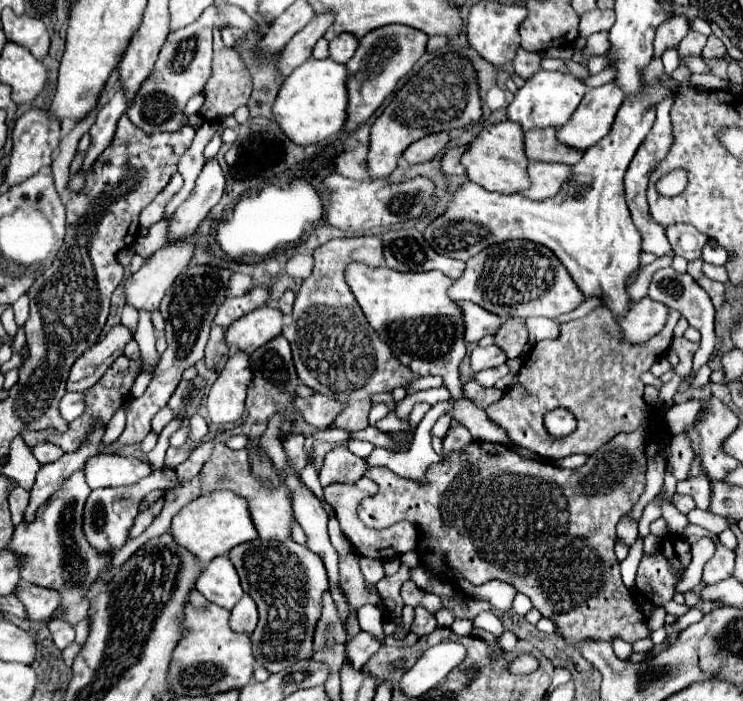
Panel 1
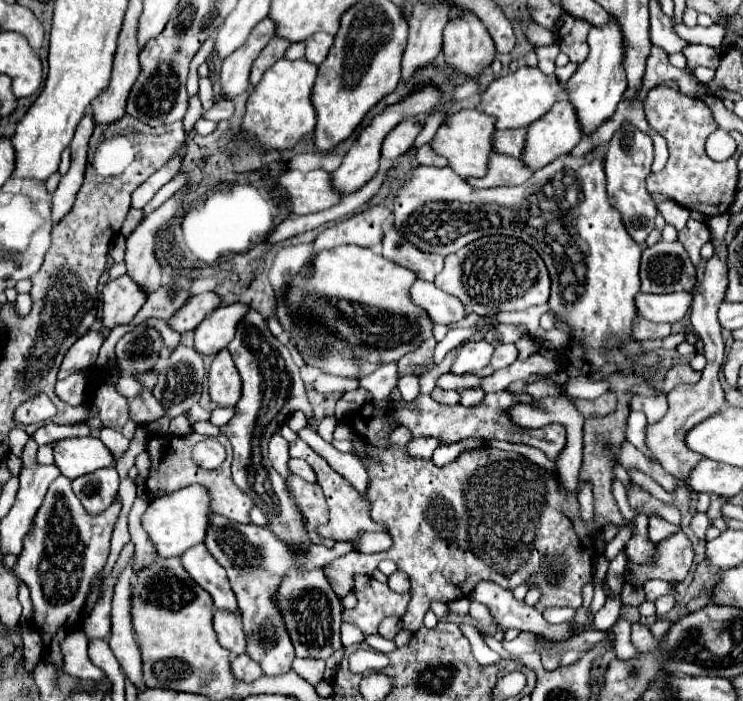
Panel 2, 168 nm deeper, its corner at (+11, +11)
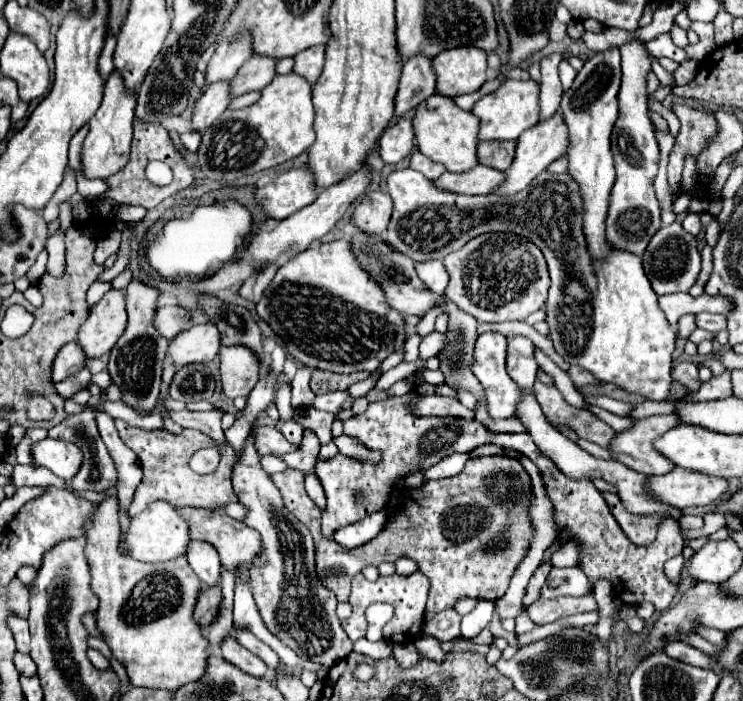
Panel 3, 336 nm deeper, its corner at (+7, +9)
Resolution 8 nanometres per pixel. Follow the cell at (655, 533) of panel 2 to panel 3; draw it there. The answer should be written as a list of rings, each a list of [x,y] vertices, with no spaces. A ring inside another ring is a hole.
[[[708,512],[704,514],[704,526],[700,530],[692,530],[692,532],[682,532],[684,538],[702,538],[702,536],[710,536],[714,534],[716,530],[724,528],[726,526],[726,518],[722,514],[716,514],[716,512]]]

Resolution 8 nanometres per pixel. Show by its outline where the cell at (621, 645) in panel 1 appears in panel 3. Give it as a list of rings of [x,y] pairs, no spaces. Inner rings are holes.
[[[552,568],[546,584],[542,588],[542,598],[558,598],[558,596],[584,596],[590,594],[592,586],[586,574],[574,568]]]

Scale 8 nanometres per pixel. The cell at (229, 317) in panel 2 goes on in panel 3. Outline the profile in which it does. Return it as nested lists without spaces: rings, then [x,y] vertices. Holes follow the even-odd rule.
[[[212,322],[190,326],[188,330],[182,330],[174,340],[170,340],[168,346],[168,358],[178,368],[194,364],[194,362],[210,362],[220,350],[220,334],[216,332],[216,326]]]

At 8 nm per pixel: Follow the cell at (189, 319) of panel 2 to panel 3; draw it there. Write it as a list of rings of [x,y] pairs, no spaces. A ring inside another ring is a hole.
[[[156,306],[154,328],[164,338],[174,338],[186,326],[186,322],[188,322],[188,314],[180,306]]]

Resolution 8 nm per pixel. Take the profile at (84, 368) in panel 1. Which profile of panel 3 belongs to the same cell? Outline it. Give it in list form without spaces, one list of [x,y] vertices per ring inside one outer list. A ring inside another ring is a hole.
[[[70,342],[68,346],[62,346],[52,362],[52,382],[60,382],[68,378],[68,374],[74,374],[76,370],[84,368],[84,354],[80,354],[80,348],[76,342]]]

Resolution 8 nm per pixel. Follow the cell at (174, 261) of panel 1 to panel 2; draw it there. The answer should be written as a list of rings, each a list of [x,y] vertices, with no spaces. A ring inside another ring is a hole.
[[[128,274],[110,280],[102,288],[102,324],[110,330],[118,324],[128,324],[144,306],[146,298],[146,290]]]

